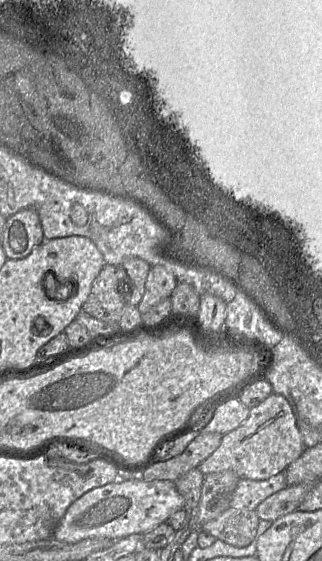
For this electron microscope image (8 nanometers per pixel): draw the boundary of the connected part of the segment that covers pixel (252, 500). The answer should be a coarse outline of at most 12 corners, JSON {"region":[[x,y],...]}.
{"region":[[284,471],[266,480],[240,479],[230,506],[255,510],[287,486]]}

